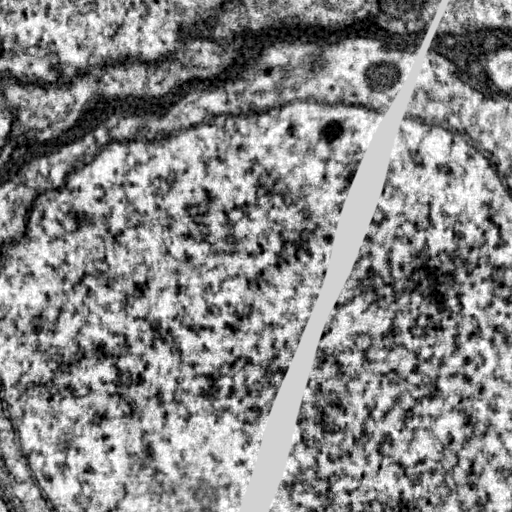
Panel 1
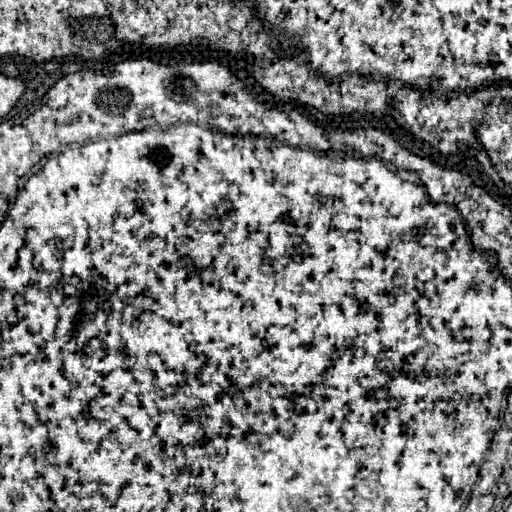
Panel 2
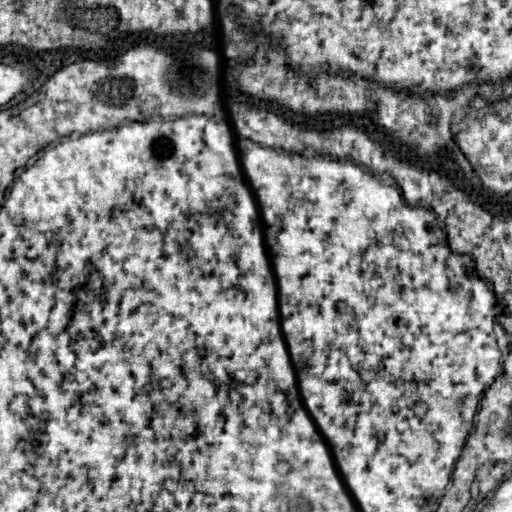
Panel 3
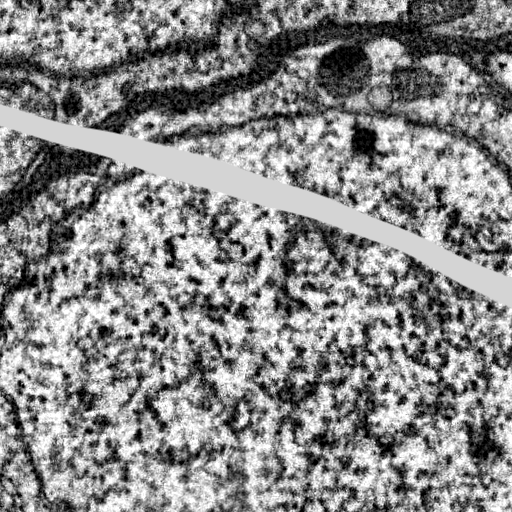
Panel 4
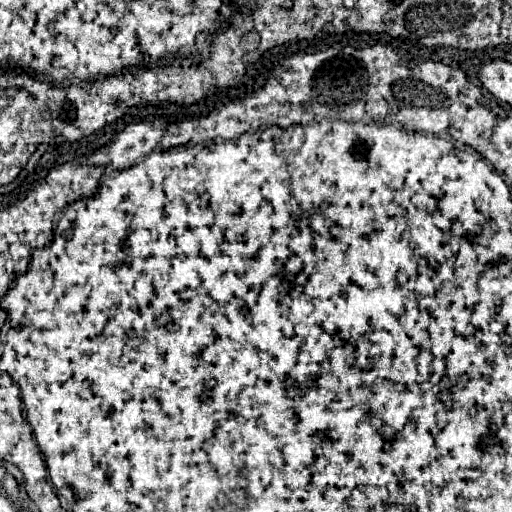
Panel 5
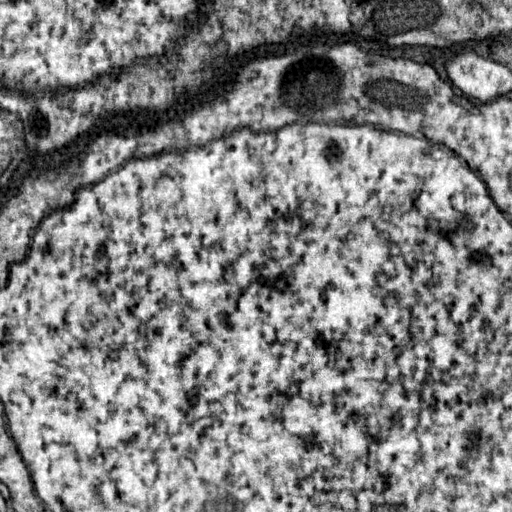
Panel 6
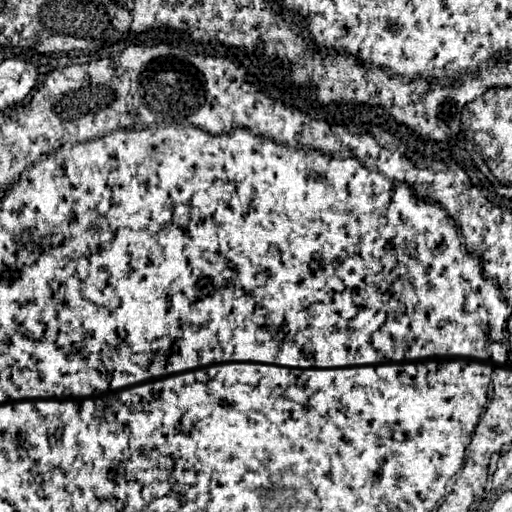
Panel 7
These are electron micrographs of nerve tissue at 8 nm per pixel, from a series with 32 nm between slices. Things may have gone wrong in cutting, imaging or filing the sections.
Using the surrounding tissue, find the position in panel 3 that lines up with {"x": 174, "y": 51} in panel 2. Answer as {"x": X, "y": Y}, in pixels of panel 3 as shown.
{"x": 182, "y": 42}

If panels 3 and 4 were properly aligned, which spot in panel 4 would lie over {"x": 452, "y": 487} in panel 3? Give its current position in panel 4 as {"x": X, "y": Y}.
{"x": 40, "y": 500}

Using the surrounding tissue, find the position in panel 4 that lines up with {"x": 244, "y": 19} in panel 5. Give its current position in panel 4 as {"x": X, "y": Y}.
{"x": 249, "y": 4}

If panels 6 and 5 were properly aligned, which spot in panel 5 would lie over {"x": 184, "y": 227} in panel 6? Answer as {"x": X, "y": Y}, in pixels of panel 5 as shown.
{"x": 207, "y": 219}

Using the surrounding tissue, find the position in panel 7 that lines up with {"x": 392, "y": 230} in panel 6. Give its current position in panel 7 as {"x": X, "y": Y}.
{"x": 97, "y": 241}

